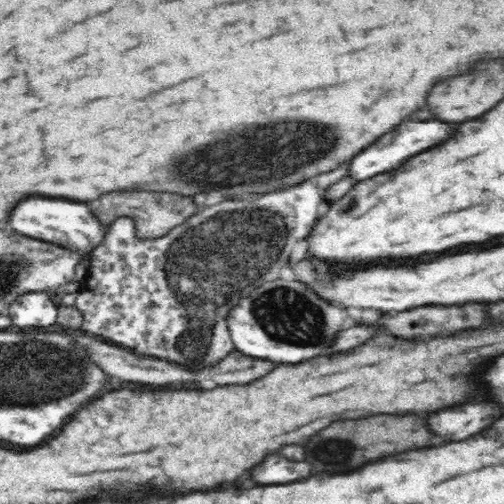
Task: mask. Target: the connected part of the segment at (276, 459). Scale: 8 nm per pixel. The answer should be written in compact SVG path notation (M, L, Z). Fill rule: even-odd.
M270 454L264 458L260 466L250 470L250 476L260 484L274 484L274 482L294 482L294 478L306 478L312 474L312 466L306 462L290 462L284 456Z

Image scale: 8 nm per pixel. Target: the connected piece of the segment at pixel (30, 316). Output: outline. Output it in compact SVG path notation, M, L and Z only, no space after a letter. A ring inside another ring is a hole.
M24 294L10 304L10 318L14 326L50 326L57 318L57 305L47 294Z

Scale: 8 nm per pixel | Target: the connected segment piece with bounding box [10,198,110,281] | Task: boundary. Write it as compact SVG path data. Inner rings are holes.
M26 198L26 202L22 202L18 210L14 210L14 218L10 220L10 224L20 234L26 234L30 238L44 240L44 242L52 242L52 244L58 244L58 247L68 248L72 253L78 253L81 261L76 267L75 278L79 281L87 275L84 256L104 242L104 236L108 236L110 225L100 222L86 204L60 200L60 198Z

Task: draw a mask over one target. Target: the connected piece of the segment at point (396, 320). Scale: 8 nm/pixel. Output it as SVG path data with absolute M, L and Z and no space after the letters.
M462 304L462 306L422 306L422 308L398 312L396 316L382 316L378 324L382 324L384 330L390 330L400 338L414 338L414 336L436 336L440 334L442 328L454 332L470 326L482 326L484 320L486 320L484 304Z

